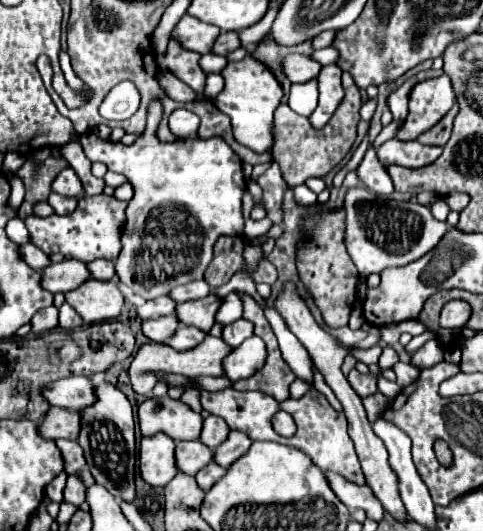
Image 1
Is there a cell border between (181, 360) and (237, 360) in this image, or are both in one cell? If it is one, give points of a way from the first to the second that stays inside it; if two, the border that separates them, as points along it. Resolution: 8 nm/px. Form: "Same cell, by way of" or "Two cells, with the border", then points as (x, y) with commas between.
Two cells, with the border (224, 376), (223, 360), (224, 357), (227, 357), (231, 353), (231, 349)

